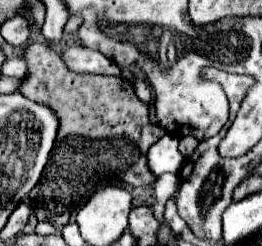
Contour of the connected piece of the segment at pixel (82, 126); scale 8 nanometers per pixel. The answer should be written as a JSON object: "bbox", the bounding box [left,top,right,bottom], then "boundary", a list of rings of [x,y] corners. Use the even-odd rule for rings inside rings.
{"bbox":[19,47,165,227],"boundary":[[[29,47],[25,61],[29,73],[19,91],[31,101],[47,105],[59,117],[57,141],[49,163],[29,193],[29,203],[39,221],[49,221],[55,227],[67,225],[71,213],[107,183],[125,181],[127,185],[139,187],[155,181],[145,153],[165,131],[149,123],[149,107],[135,95],[131,81],[123,77],[73,73],[65,67],[61,55],[49,47]]]}

